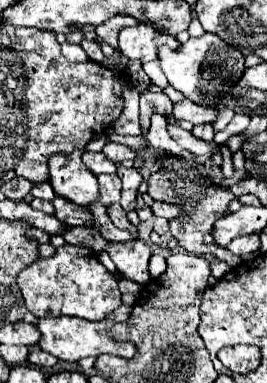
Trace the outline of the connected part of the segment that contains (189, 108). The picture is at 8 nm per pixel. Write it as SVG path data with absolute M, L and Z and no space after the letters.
M184 100L180 104L174 104L174 118L182 118L192 124L214 124L214 120L218 118L218 110L210 110L210 106L200 106L192 100Z

